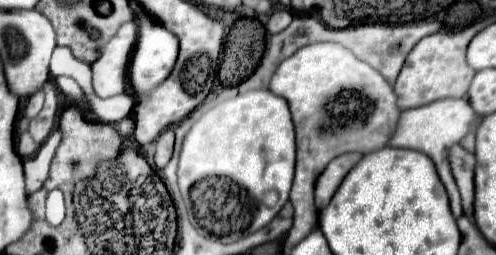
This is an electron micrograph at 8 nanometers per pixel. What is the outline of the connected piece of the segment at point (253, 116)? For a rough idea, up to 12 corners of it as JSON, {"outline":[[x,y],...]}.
{"outline":[[252,90],[190,128],[178,184],[214,236],[288,202],[294,123]]}

